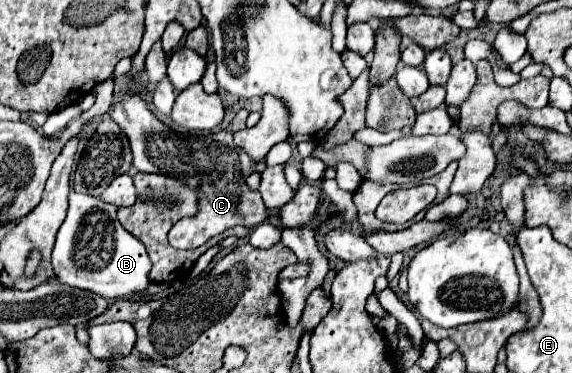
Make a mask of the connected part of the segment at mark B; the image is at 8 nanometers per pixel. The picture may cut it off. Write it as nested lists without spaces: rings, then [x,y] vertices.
[[[76,191],[70,193],[68,215],[58,229],[52,267],[60,283],[98,293],[106,299],[134,295],[150,283],[150,259],[146,247],[118,223],[116,207],[98,197]]]

